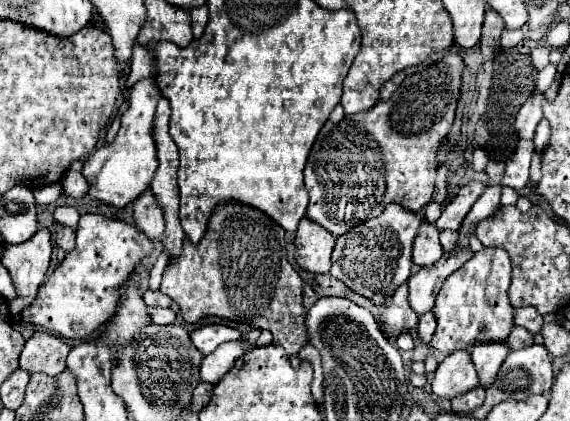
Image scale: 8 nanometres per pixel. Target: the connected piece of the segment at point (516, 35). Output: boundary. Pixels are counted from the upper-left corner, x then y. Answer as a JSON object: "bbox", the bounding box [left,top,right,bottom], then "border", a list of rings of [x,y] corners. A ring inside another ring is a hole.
{"bbox":[501,28,523,48],"border":[[[523,28],[517,30],[503,30],[501,34],[501,46],[503,48],[513,48],[523,40]]]}

